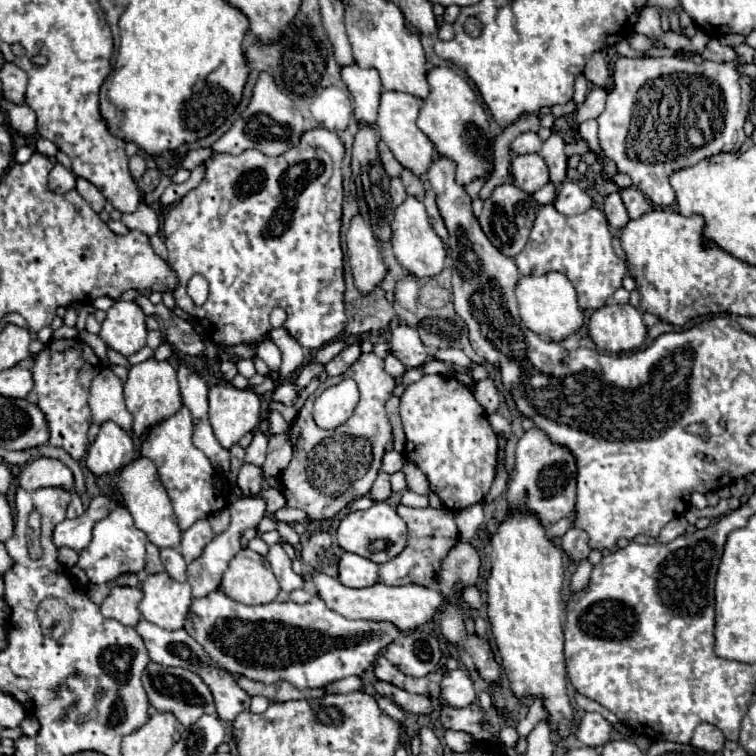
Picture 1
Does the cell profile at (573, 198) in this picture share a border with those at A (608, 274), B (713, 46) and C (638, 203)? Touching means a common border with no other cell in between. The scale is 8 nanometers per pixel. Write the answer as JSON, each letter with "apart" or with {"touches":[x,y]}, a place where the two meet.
{"A":{"touches":[570,214]},"B":"apart","C":"apart"}

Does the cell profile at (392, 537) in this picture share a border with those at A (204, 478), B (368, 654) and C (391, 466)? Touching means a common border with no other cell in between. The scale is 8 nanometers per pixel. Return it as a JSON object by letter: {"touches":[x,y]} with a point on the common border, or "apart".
{"A":"apart","B":"apart","C":"apart"}

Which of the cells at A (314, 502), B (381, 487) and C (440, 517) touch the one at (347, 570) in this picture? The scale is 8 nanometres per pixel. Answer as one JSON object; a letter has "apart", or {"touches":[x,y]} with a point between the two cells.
{"A":"apart","B":"apart","C":{"touches":[378,573]}}

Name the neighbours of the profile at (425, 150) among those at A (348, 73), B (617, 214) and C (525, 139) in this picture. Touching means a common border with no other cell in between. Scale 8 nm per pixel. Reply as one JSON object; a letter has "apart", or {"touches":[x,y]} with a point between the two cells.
{"A":{"touches":[377,107]},"B":"apart","C":"apart"}

